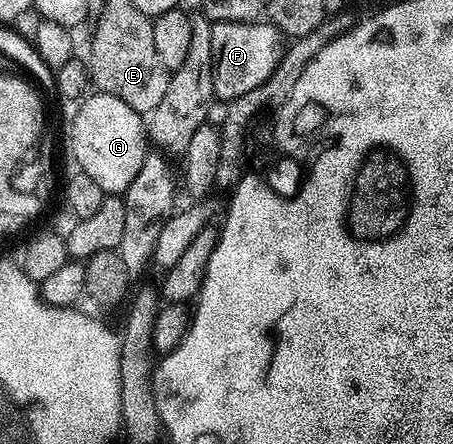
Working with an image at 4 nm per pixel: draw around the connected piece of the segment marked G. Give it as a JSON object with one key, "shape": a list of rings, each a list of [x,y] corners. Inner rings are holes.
{"shape":[[[101,91],[88,95],[79,106],[71,120],[71,152],[79,163],[78,171],[89,174],[104,194],[126,192],[149,155],[144,117],[125,106],[121,98],[113,98],[113,94]]]}

